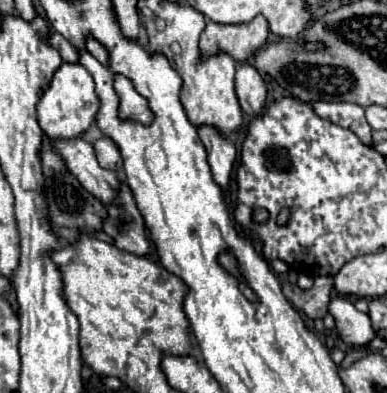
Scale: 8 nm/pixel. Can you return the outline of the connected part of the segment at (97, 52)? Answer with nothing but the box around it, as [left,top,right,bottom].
[83,36,109,66]

